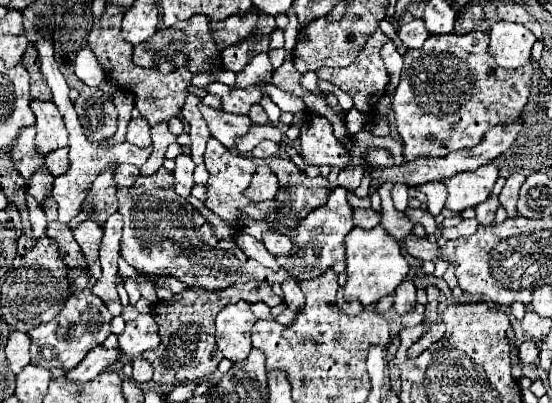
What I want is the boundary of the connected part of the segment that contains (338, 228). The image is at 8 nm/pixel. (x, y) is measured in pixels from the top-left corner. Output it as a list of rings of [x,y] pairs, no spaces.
[[[336,188],[326,204],[312,210],[296,228],[286,226],[274,226],[280,230],[280,234],[294,234],[294,246],[288,256],[276,256],[278,264],[292,274],[294,280],[314,280],[318,276],[324,276],[338,260],[344,260],[344,238],[354,228],[352,224],[352,208],[348,206],[348,192],[342,188]]]

